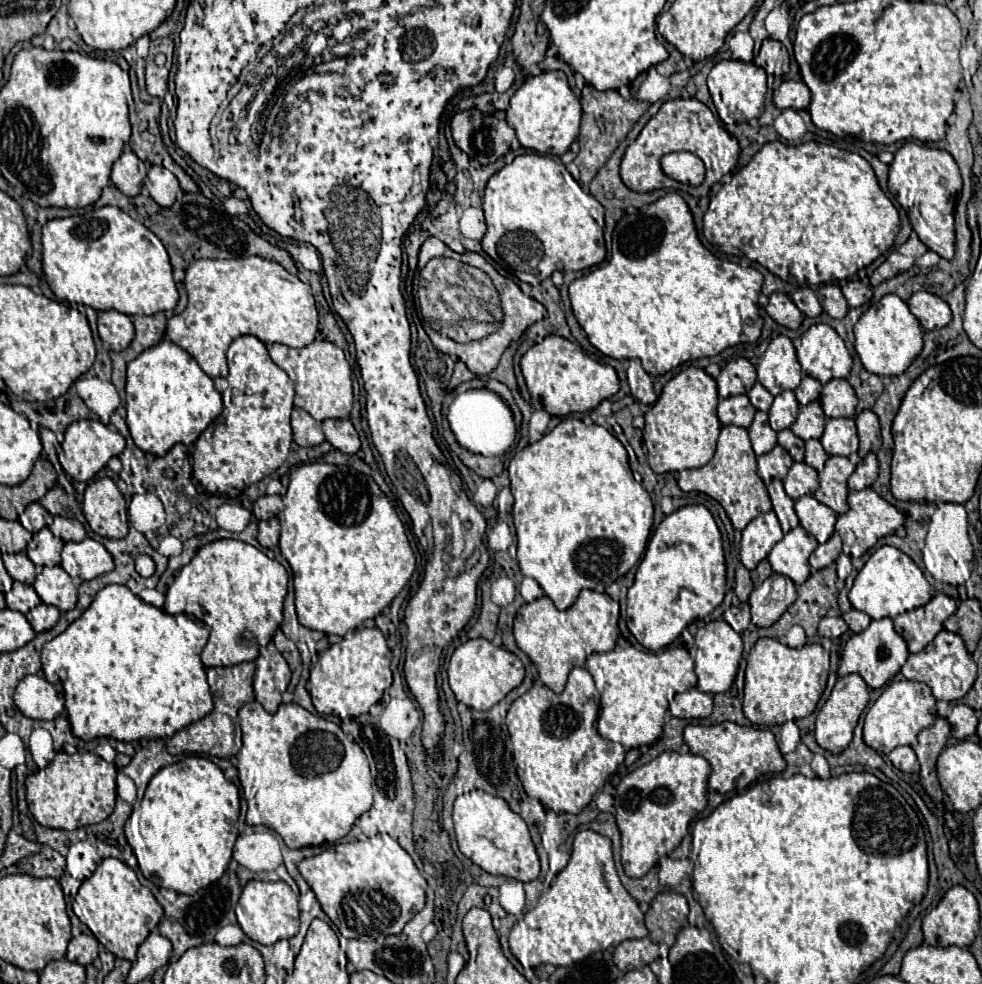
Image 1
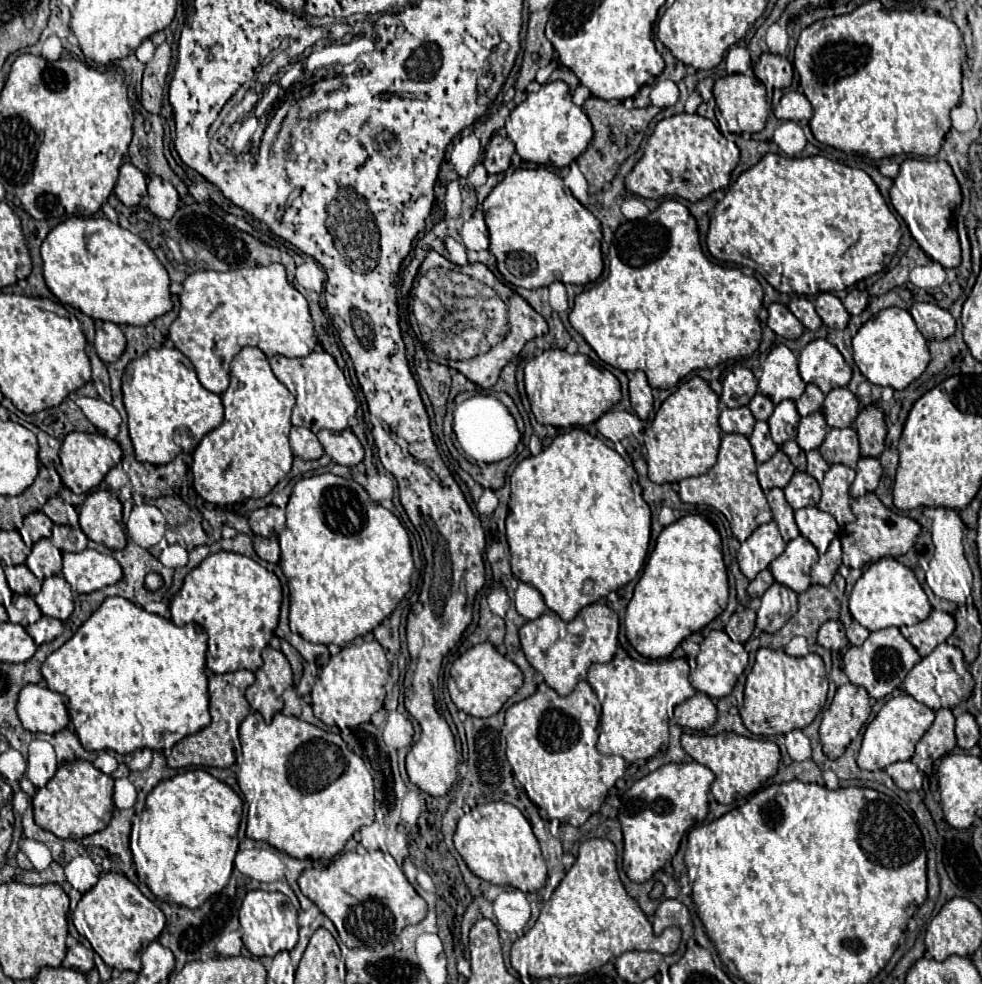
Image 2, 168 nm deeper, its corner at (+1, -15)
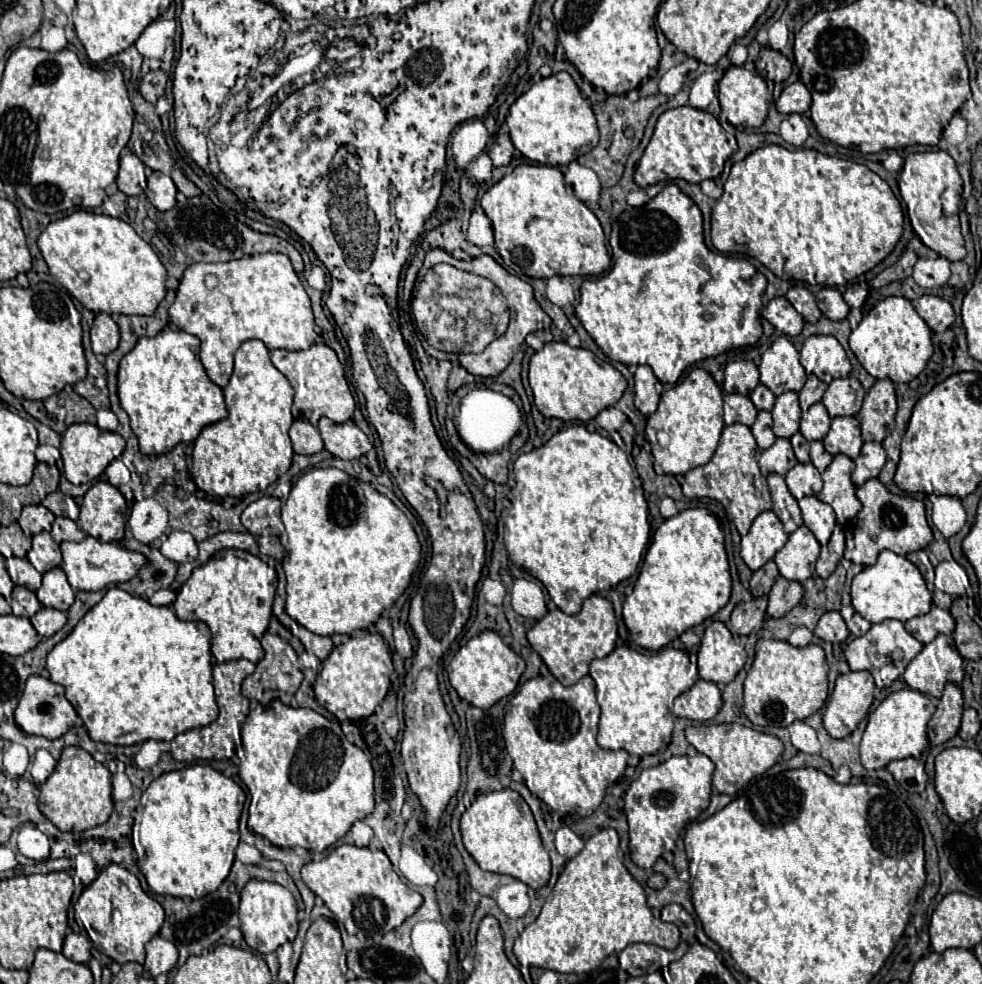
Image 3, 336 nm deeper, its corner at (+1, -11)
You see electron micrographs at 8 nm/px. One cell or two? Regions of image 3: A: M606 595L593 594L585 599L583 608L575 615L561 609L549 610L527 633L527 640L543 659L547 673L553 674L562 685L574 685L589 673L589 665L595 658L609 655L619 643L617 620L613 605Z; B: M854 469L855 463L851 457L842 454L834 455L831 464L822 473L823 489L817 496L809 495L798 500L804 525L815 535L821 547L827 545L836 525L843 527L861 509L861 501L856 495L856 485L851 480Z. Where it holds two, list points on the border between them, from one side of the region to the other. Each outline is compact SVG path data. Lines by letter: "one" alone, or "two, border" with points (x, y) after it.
A: one
B: two, border (815, 496), (826, 502), (833, 509), (837, 524)

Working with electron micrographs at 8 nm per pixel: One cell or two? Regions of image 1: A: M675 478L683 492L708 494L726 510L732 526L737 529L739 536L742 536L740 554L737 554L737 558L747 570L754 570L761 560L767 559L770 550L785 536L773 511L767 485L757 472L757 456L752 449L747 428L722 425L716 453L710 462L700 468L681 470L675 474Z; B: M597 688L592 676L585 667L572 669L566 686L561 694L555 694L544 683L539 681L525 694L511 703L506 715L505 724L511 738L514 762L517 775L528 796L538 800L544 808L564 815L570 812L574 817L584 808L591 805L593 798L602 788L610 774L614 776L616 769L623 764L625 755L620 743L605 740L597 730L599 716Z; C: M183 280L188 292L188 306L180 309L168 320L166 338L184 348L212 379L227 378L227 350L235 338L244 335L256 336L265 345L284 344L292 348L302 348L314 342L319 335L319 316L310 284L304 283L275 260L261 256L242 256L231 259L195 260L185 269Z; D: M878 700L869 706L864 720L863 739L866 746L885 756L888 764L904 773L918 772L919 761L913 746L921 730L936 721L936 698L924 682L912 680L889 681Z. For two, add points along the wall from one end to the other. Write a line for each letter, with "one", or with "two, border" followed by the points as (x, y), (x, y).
A: two, border (772, 510), (770, 509), (754, 517), (739, 533)
B: one
C: one
D: two, border (912, 747), (910, 745), (898, 745), (885, 757)

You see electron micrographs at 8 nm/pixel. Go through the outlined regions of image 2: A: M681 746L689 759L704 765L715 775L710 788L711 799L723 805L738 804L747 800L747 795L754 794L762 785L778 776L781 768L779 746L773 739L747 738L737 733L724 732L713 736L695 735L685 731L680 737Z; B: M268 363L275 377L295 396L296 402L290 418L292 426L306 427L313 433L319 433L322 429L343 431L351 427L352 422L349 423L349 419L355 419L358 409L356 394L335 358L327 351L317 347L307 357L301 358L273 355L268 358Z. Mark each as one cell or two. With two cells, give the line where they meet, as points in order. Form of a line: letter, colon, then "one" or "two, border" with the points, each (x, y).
A: one
B: one

